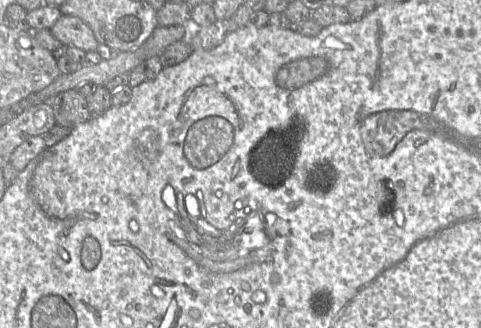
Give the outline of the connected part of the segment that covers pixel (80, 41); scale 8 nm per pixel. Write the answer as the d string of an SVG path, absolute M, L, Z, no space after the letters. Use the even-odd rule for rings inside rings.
M61 15L50 31L66 47L74 46L90 52L96 51L99 45L91 28L73 15Z

